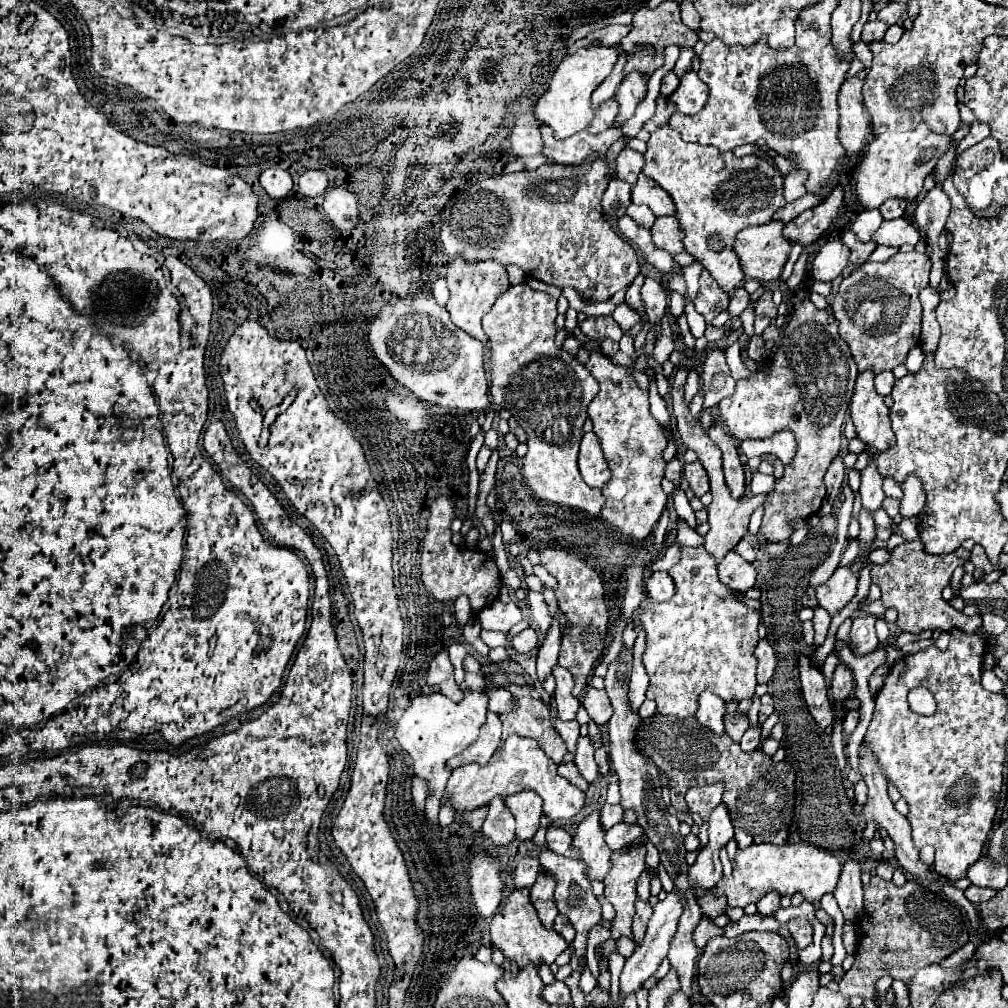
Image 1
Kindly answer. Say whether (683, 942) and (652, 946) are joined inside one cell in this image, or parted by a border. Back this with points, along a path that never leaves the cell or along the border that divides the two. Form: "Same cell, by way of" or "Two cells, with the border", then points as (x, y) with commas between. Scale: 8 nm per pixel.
Two cells, with the border (667, 957), (671, 949), (671, 942), (677, 931), (677, 926), (683, 915), (685, 904), (688, 902), (688, 894)

